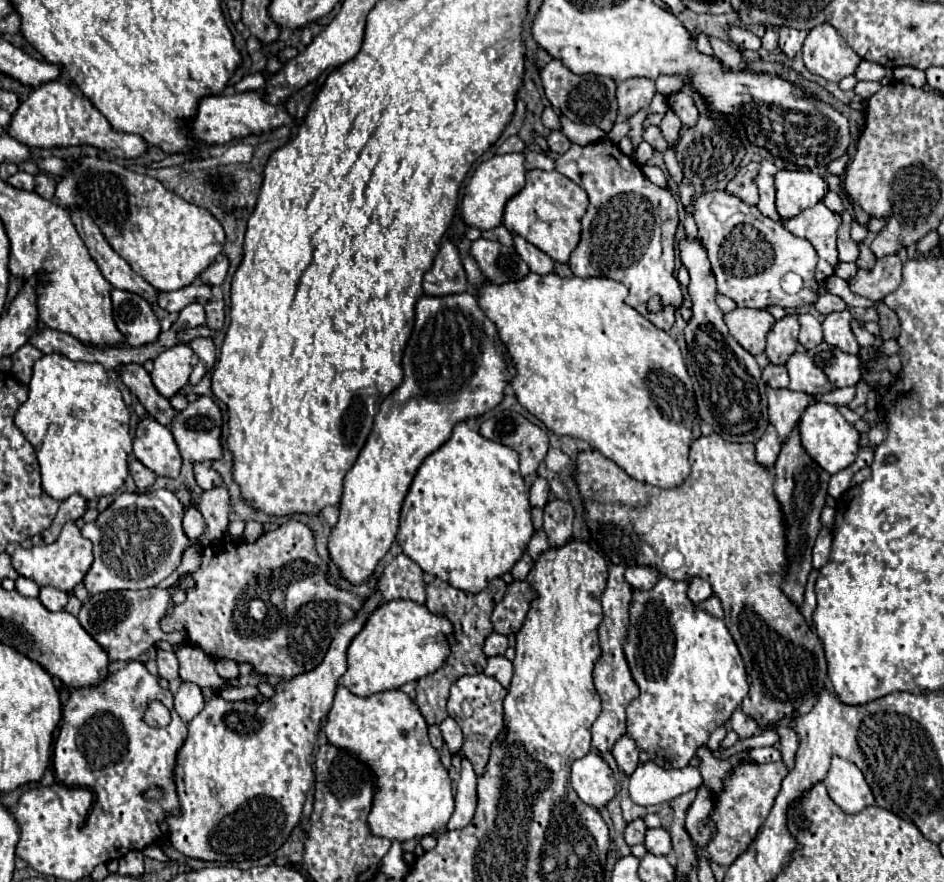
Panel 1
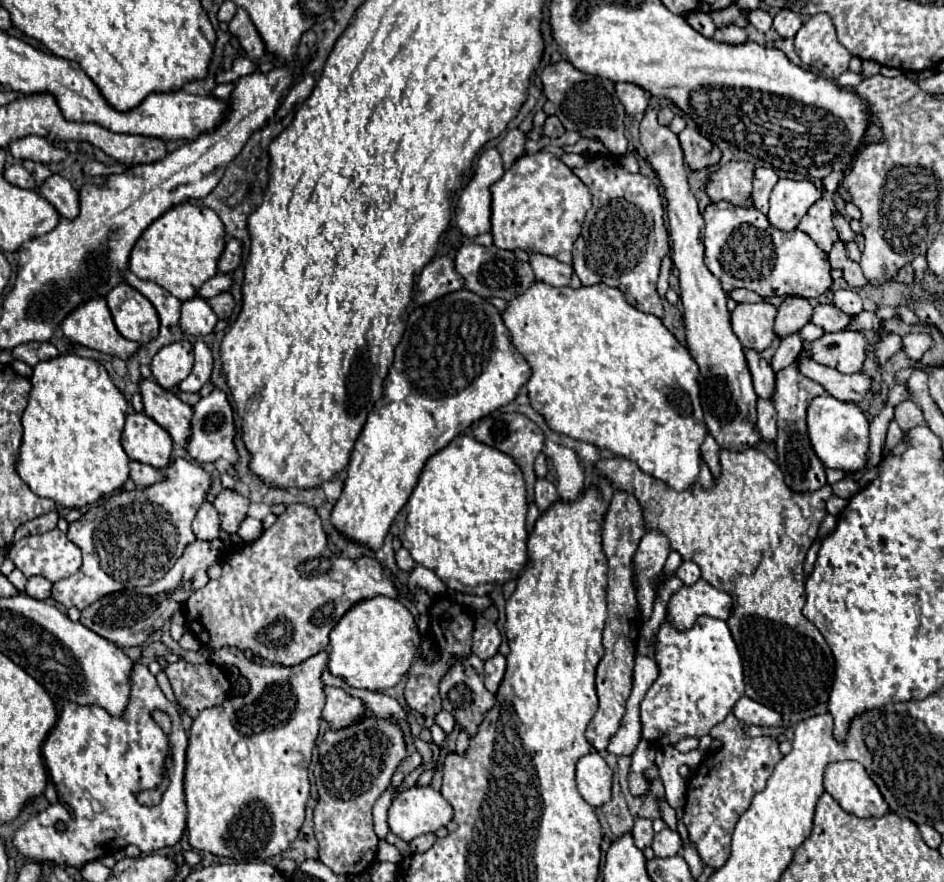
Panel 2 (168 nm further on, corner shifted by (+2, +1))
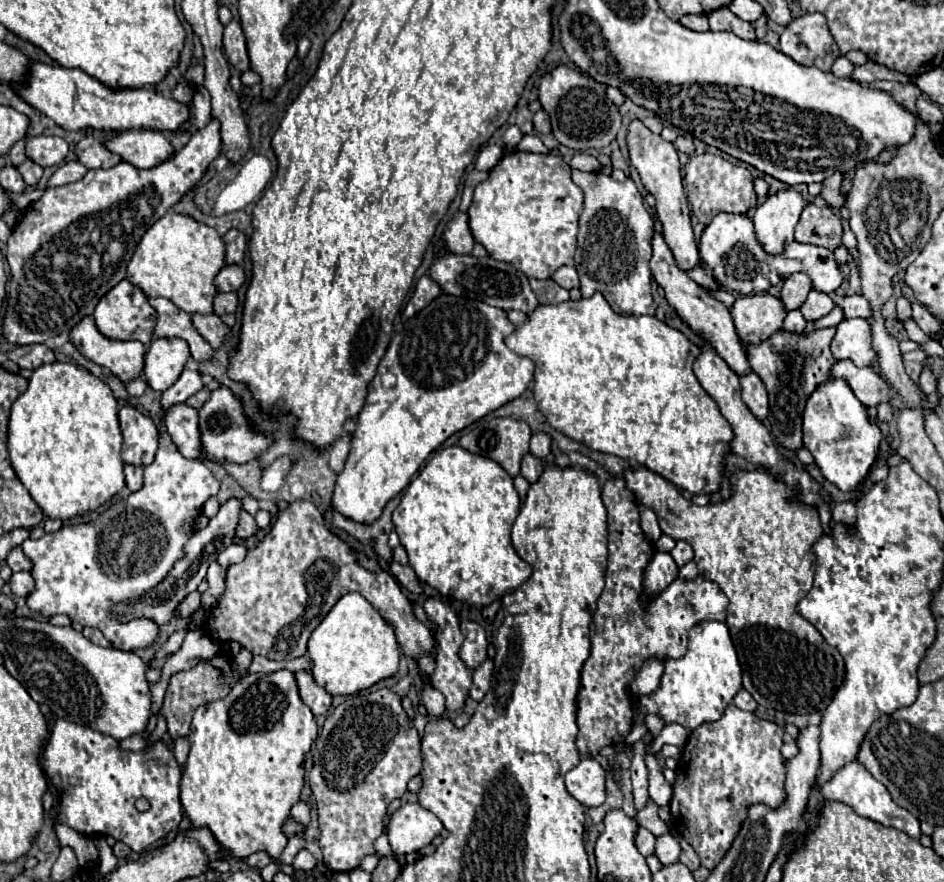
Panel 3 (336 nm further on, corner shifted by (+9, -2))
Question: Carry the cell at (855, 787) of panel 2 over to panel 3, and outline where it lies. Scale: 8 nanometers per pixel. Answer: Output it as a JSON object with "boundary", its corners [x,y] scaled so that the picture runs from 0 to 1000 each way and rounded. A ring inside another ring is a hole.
{"boundary":[[[900,864],[894,871],[890,871],[888,875],[883,875],[883,880],[869,891],[869,900],[873,907],[888,907],[888,909],[900,914],[913,927],[922,927],[922,930],[932,932],[936,937],[951,939],[951,941],[960,943],[962,948],[966,948],[968,952],[975,952],[975,948],[977,948],[975,932],[966,923],[962,923],[962,918],[953,916],[943,905],[941,896],[932,887],[928,887],[928,882],[924,882],[924,878],[919,873],[915,873],[915,868],[909,864]]]}

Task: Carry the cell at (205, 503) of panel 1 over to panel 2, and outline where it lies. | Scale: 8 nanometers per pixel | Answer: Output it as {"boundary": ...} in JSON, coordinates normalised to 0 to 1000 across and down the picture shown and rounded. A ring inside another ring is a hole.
{"boundary":[[[238,554],[228,563],[228,577],[234,584],[234,600],[238,604],[251,604],[253,593],[262,586],[264,577],[264,566],[253,561],[251,557]]]}

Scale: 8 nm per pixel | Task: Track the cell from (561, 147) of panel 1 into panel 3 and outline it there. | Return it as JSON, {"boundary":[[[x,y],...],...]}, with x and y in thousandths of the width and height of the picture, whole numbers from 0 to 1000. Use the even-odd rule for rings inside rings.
{"boundary":[[[576,125],[566,129],[566,145],[570,152],[583,152],[583,134]]]}

